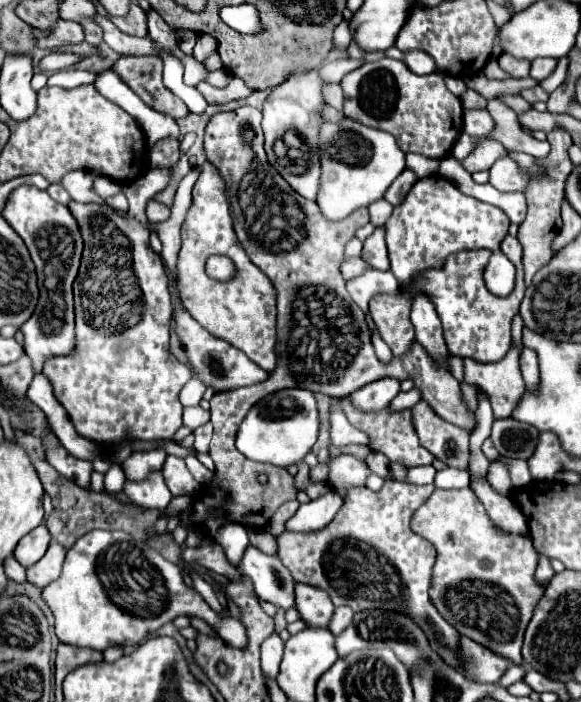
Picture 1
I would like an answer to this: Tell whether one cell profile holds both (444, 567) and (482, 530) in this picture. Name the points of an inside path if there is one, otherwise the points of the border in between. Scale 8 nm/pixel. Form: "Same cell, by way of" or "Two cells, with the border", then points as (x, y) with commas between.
Same cell, by way of (468, 555)

